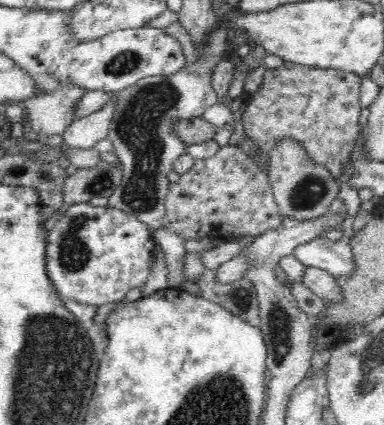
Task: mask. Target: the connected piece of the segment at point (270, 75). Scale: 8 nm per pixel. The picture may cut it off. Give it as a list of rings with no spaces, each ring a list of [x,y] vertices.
[[[286,61],[281,67],[275,69],[266,68],[259,89],[251,94],[252,100],[243,111],[244,132],[249,138],[257,140],[257,144],[267,153],[275,147],[279,138],[283,136],[295,138],[305,146],[307,154],[315,162],[325,164],[331,170],[331,174],[339,179],[351,161],[351,153],[355,149],[356,140],[359,138],[359,131],[361,131],[358,125],[362,110],[359,94],[360,85],[361,77],[350,71],[314,68],[292,61]]]

